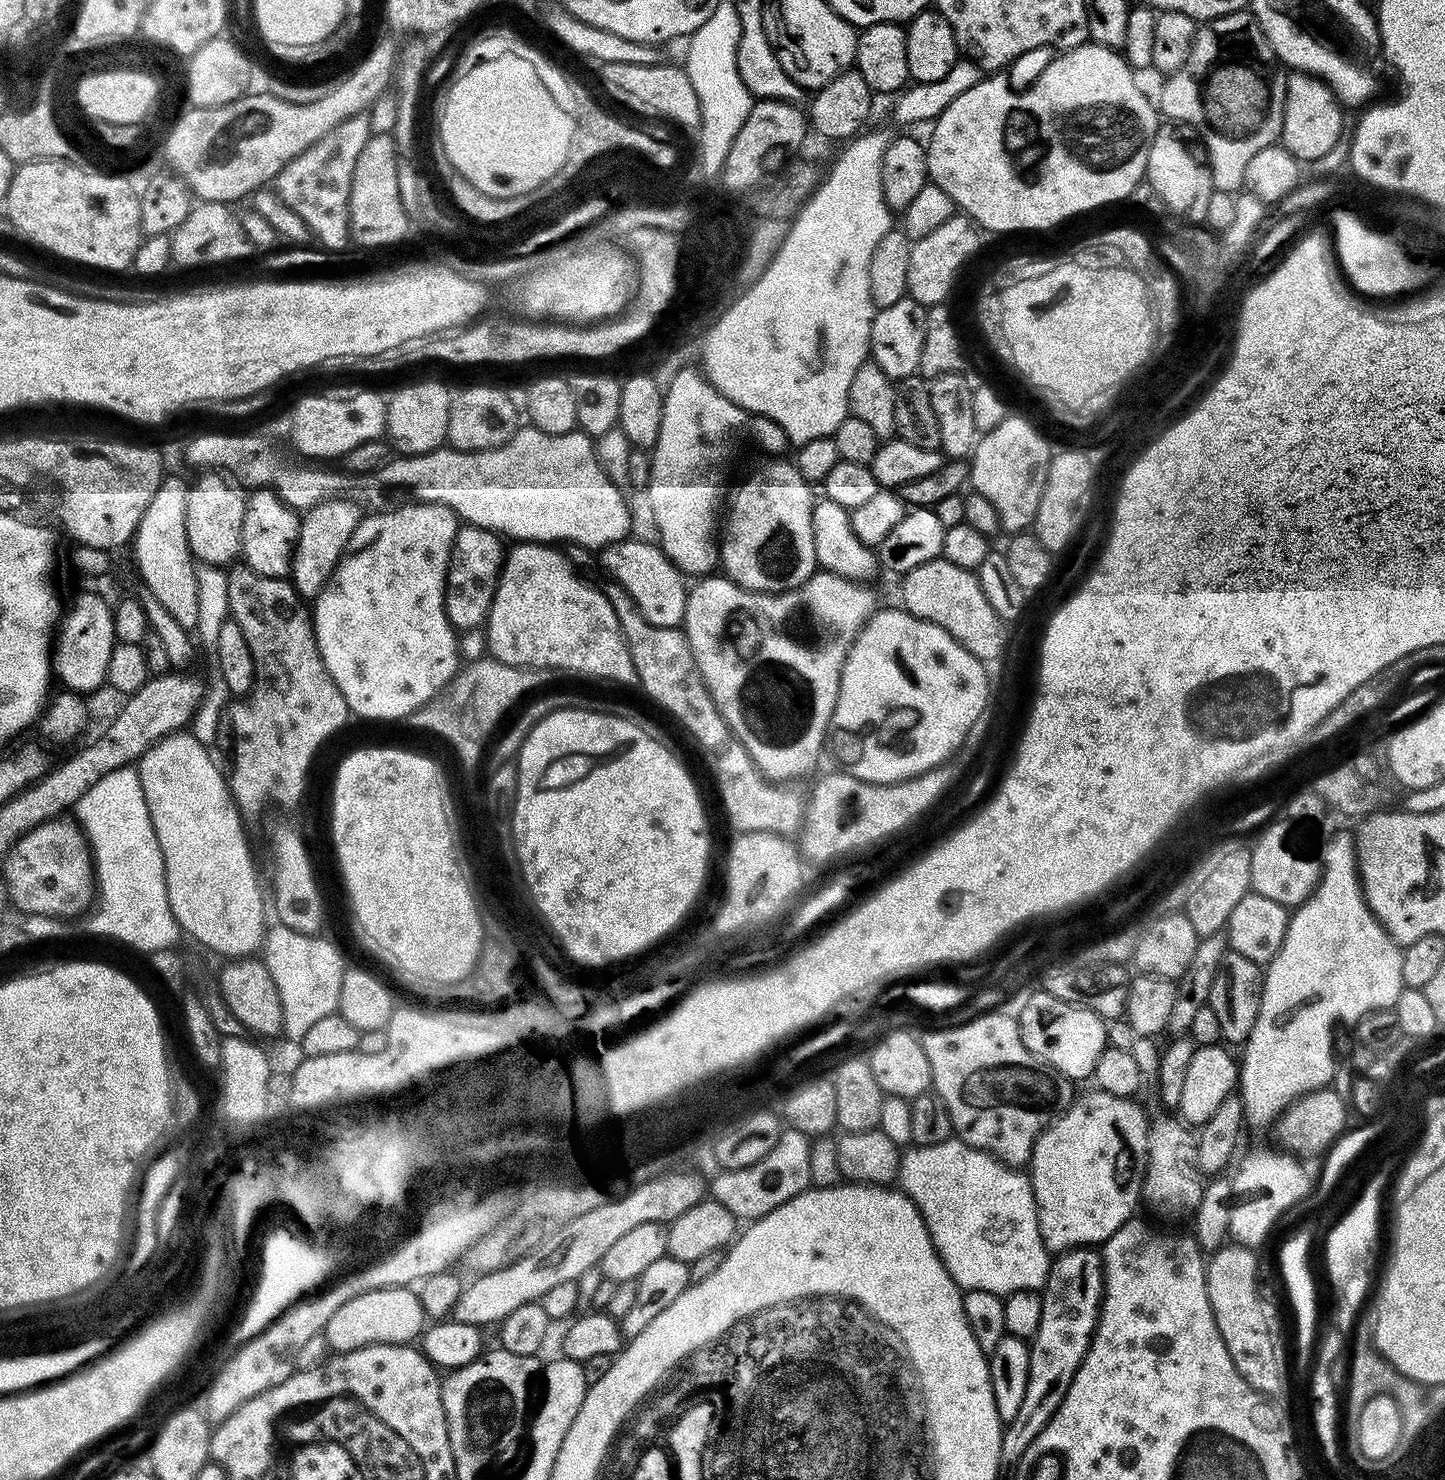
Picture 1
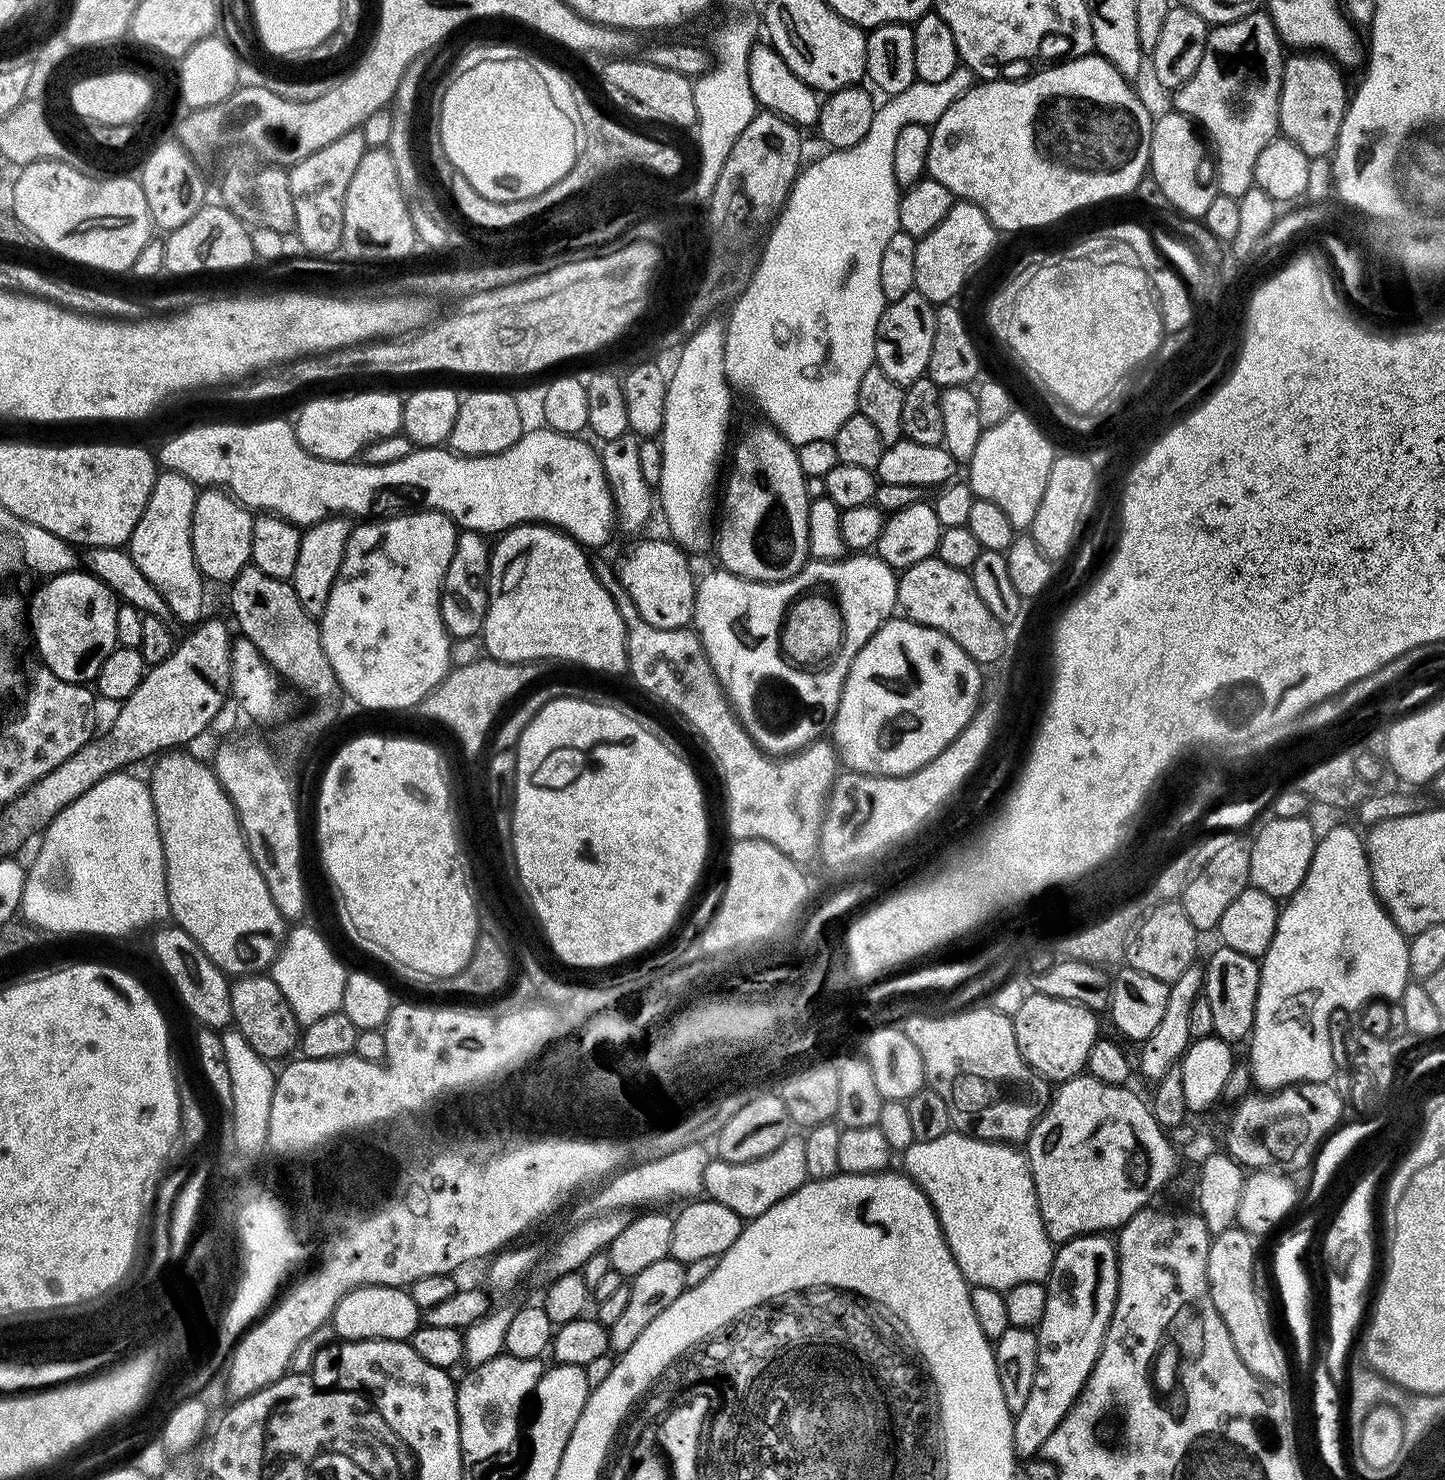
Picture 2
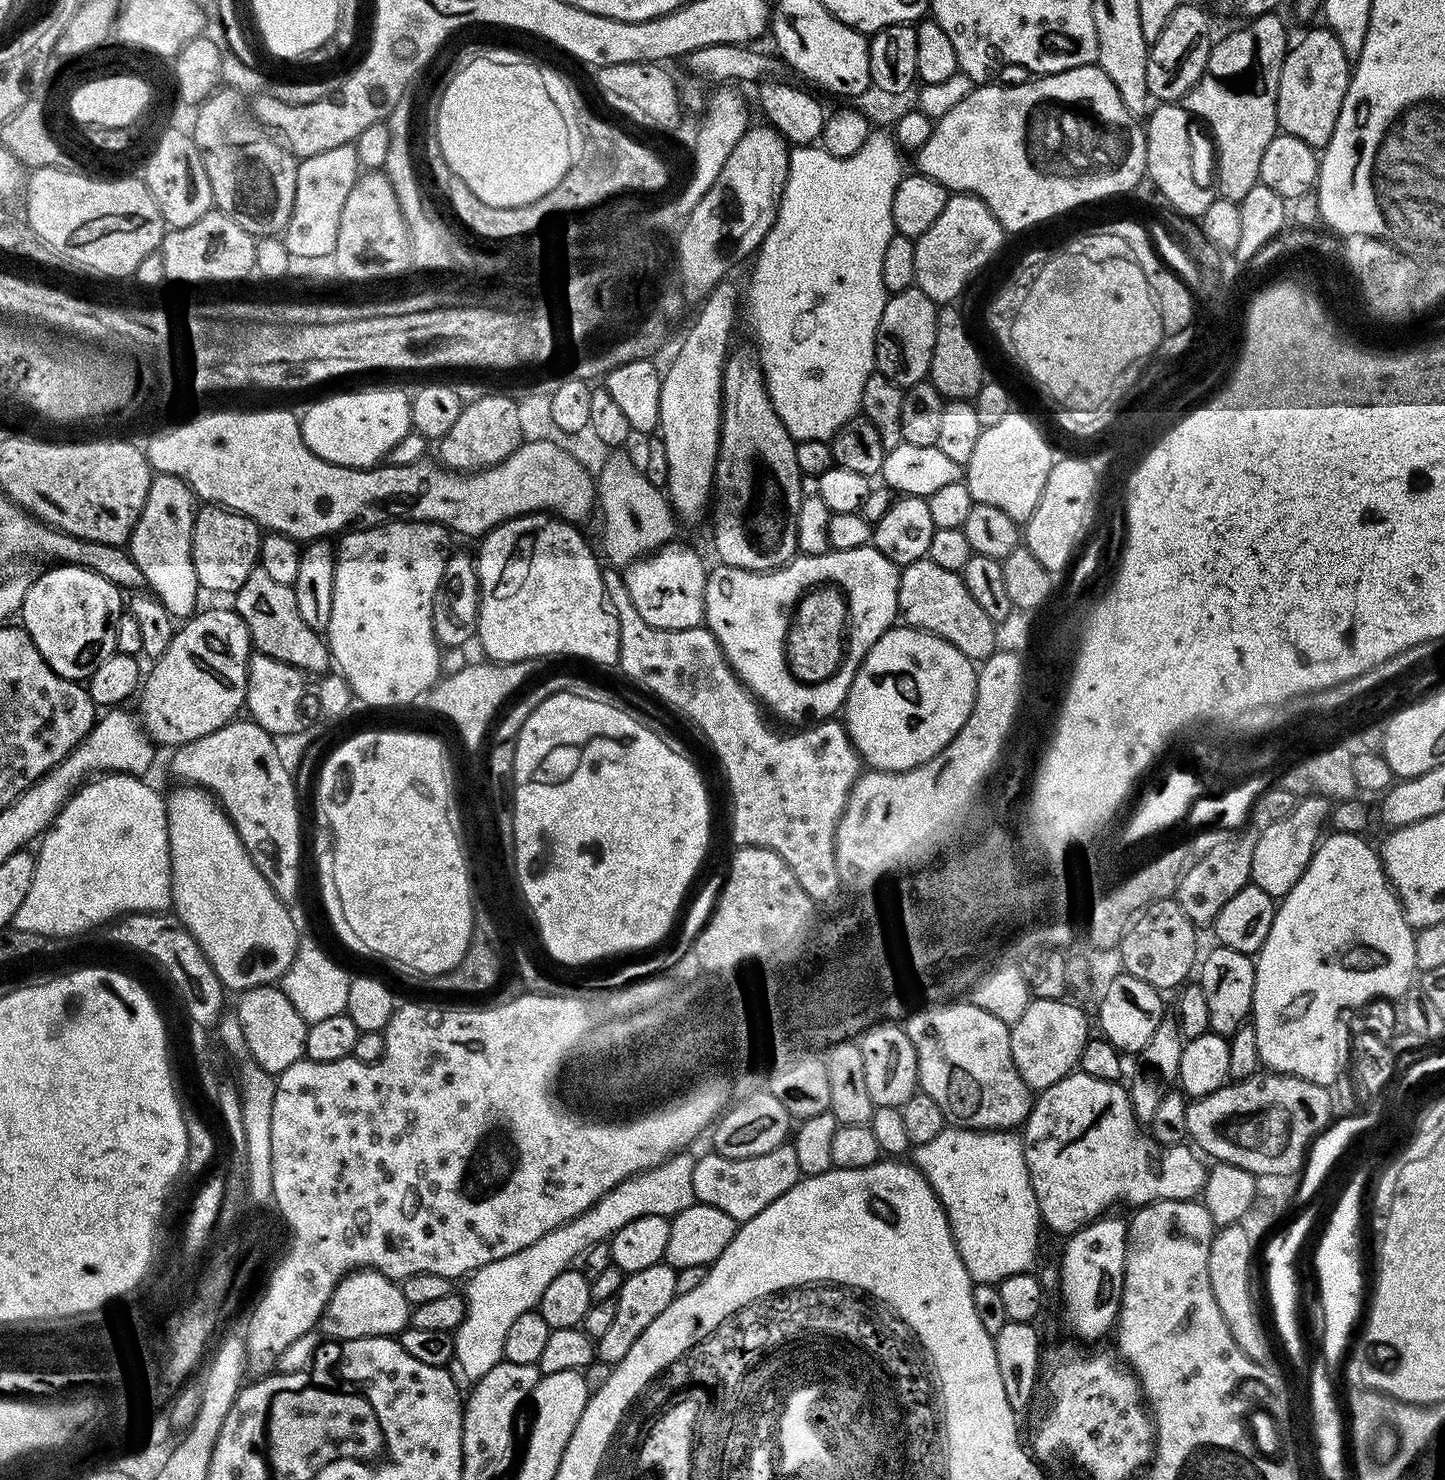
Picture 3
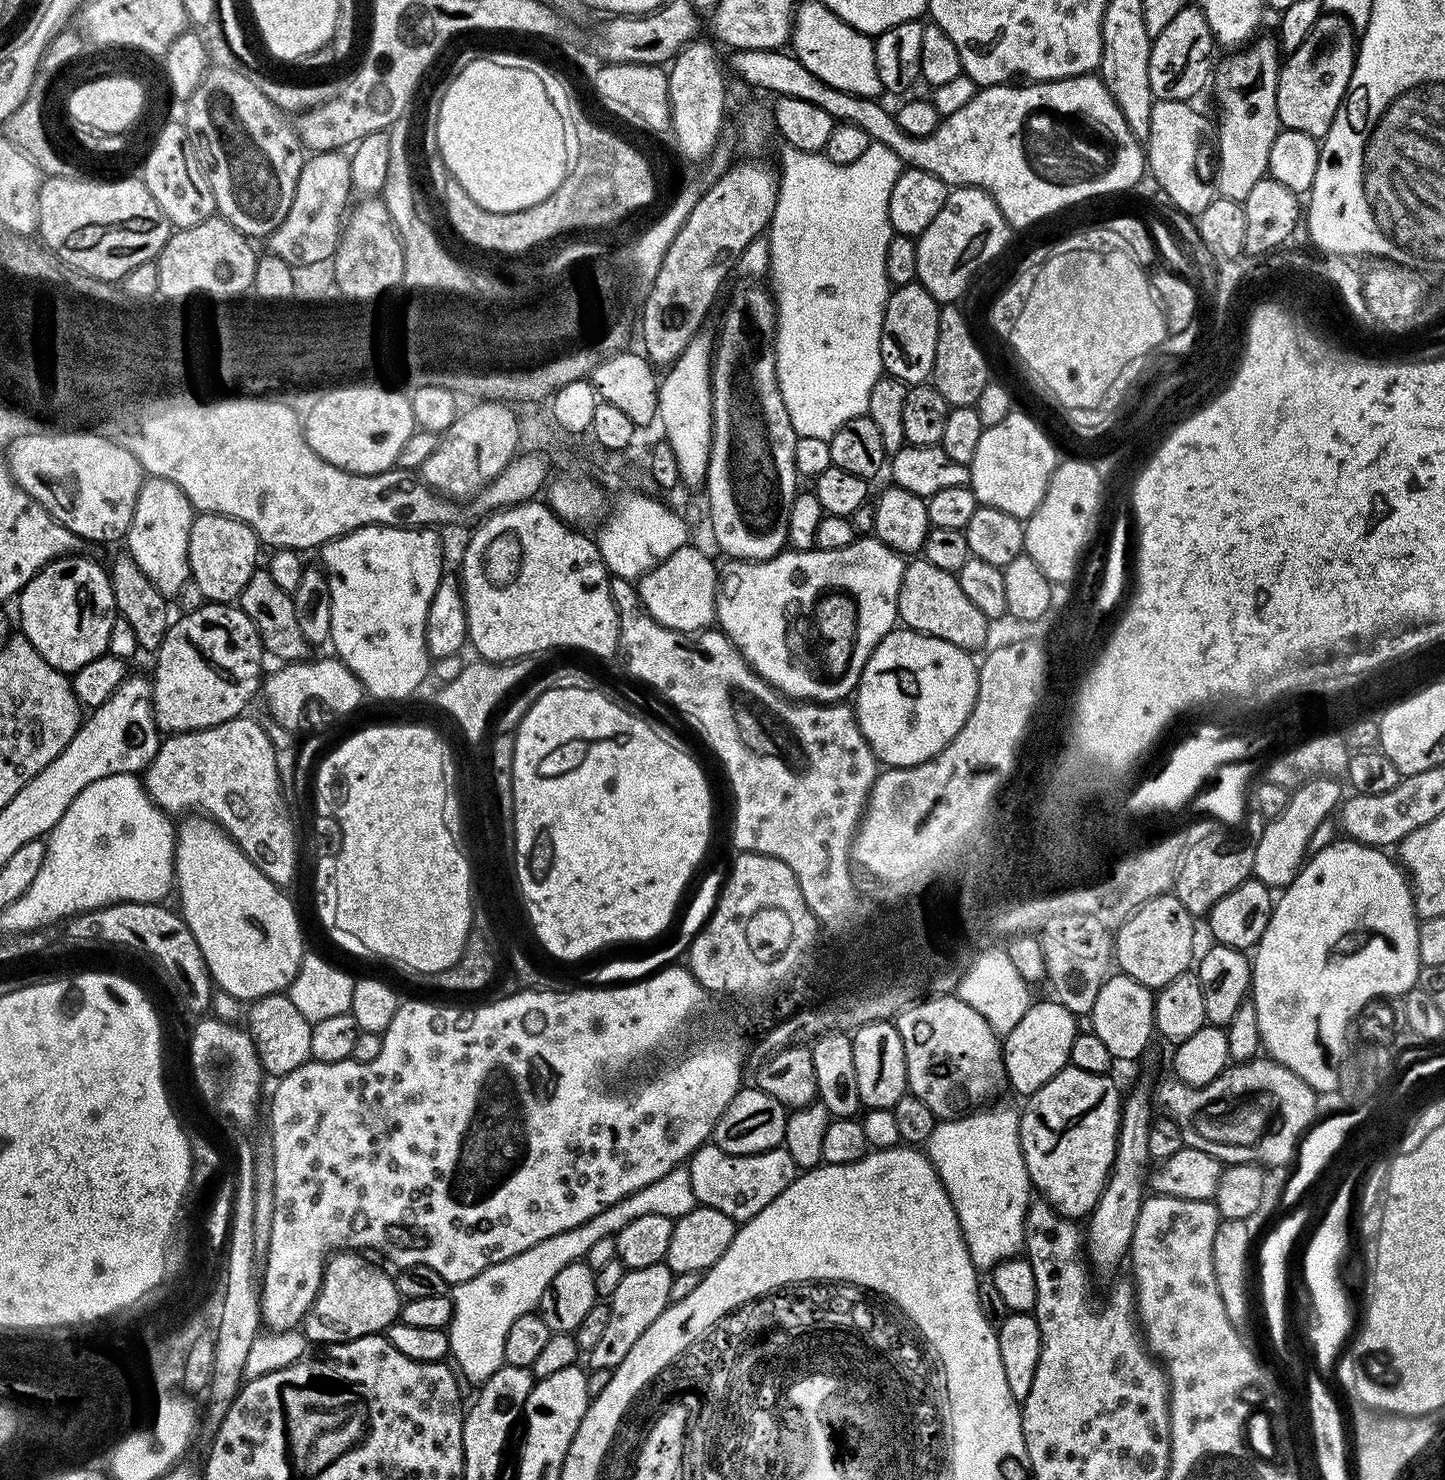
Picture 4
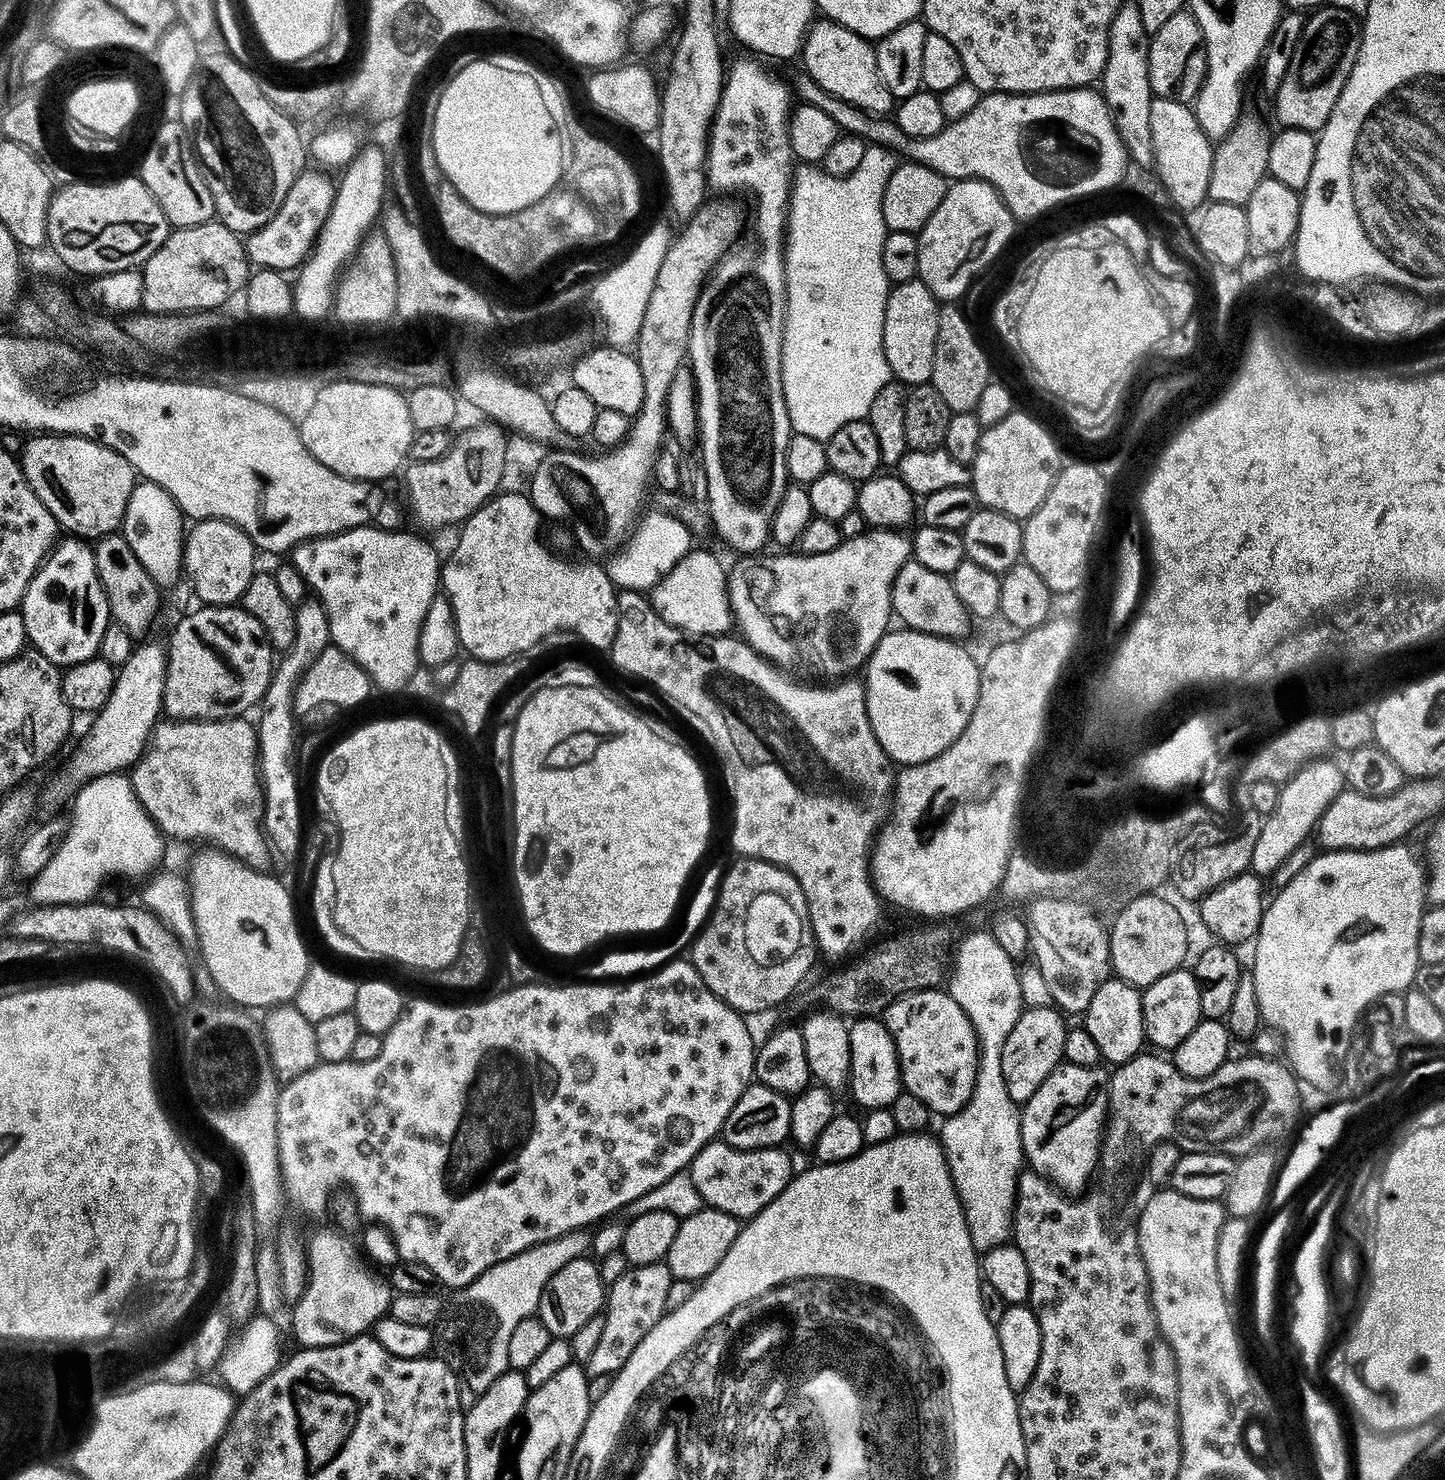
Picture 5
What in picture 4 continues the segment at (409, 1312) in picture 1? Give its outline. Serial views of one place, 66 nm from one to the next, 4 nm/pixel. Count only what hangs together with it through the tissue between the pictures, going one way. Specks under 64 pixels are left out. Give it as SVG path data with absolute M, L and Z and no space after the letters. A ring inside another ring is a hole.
M340 1250L329 1256L327 1264L324 1265L324 1277L318 1290L318 1298L304 1316L302 1331L309 1341L321 1340L327 1346L335 1346L348 1340L383 1333L391 1324L397 1323L402 1297L396 1289L395 1279L391 1275L387 1276L378 1265L371 1264L364 1256L367 1255L356 1250Z

